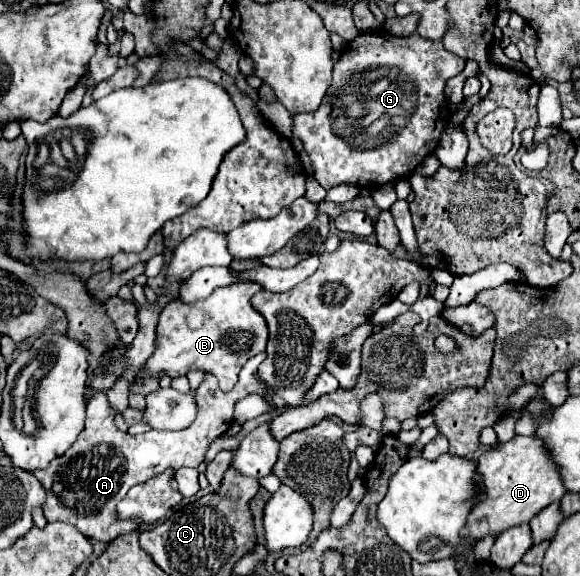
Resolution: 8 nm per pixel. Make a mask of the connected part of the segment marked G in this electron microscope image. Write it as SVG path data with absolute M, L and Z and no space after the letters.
M365 33L349 41L333 69L333 83L317 111L293 115L293 135L305 145L315 167L315 179L321 187L331 189L341 183L357 187L383 185L391 179L405 177L439 145L441 133L451 121L445 99L447 79L461 73L465 59L451 55L441 41L425 39L417 33L409 37Z

